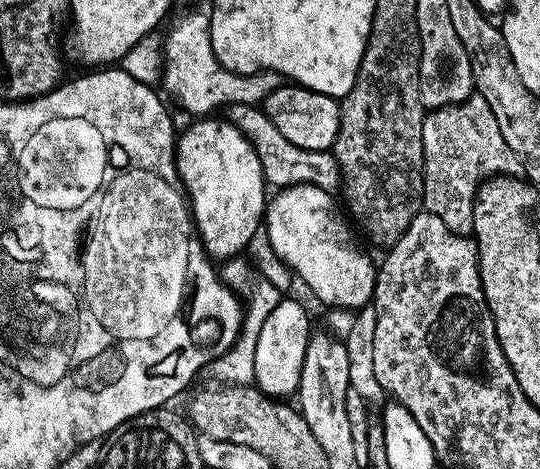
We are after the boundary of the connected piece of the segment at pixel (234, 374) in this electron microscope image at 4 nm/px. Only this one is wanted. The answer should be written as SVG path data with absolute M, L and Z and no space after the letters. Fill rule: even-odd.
M240 254L231 257L229 260L222 261L217 275L245 305L243 314L243 325L239 331L235 344L224 356L216 356L209 365L209 371L216 376L216 381L224 384L245 384L250 385L255 378L253 370L253 354L257 350L257 334L261 334L261 326L265 326L265 318L269 318L269 310L277 306L281 299L281 293L261 270L257 270L246 255ZM223 268L223 269L222 269Z

